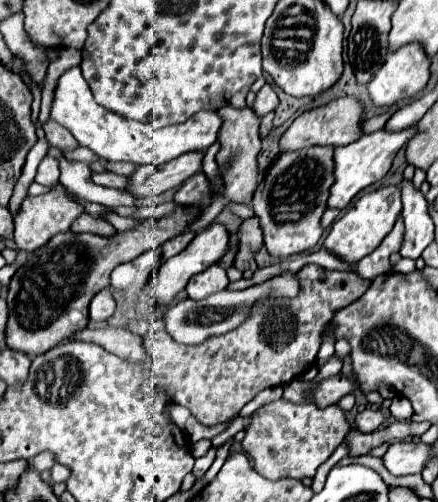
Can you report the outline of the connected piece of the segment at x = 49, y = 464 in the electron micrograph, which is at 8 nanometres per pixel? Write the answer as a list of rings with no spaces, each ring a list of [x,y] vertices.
[[[41,452],[41,454],[37,454],[35,458],[31,458],[29,462],[31,462],[39,472],[43,472],[43,470],[51,470],[51,468],[53,468],[55,456],[51,456],[51,454],[47,454],[47,452]]]

